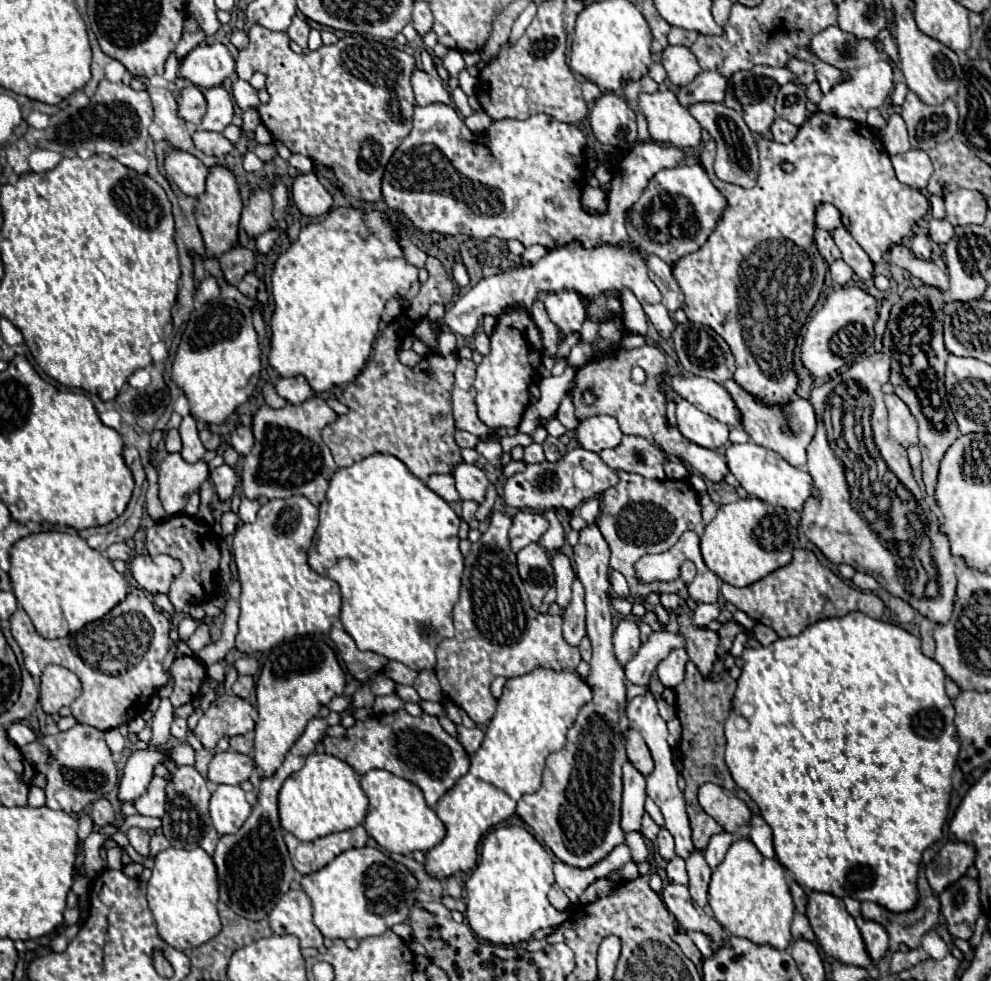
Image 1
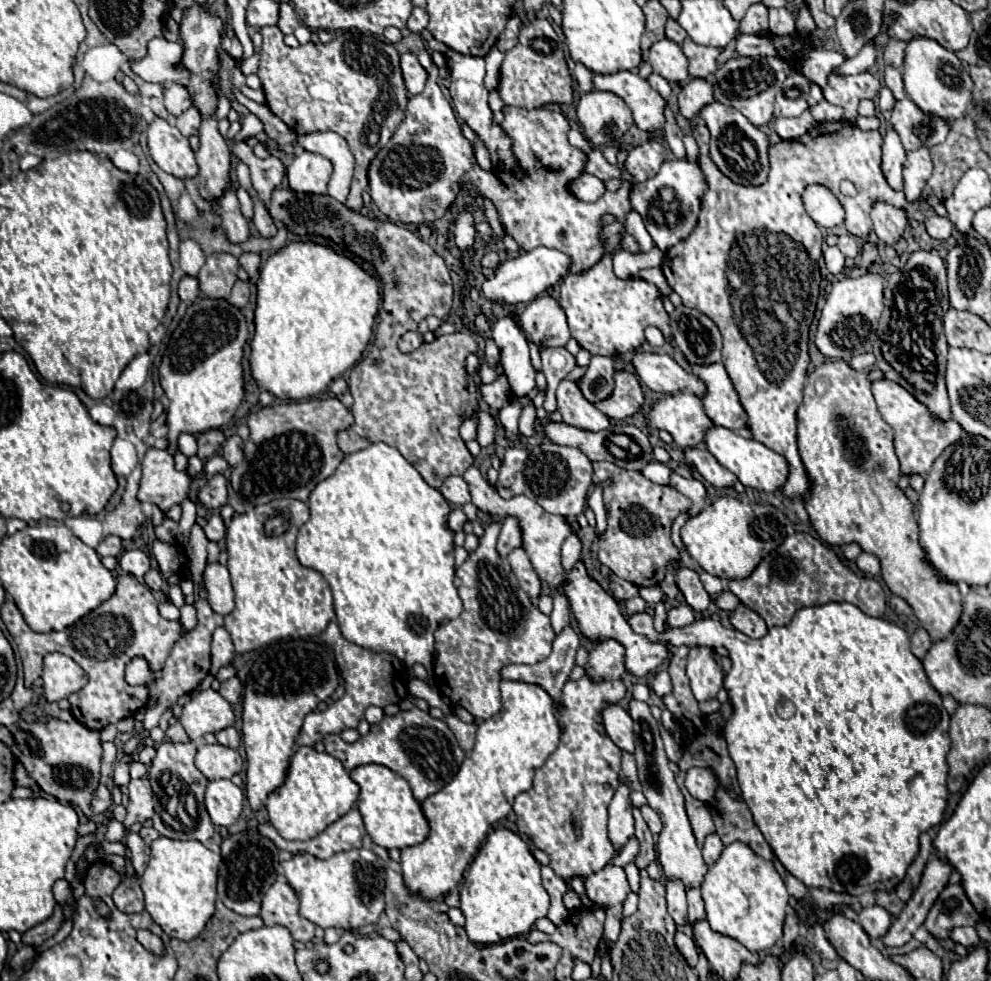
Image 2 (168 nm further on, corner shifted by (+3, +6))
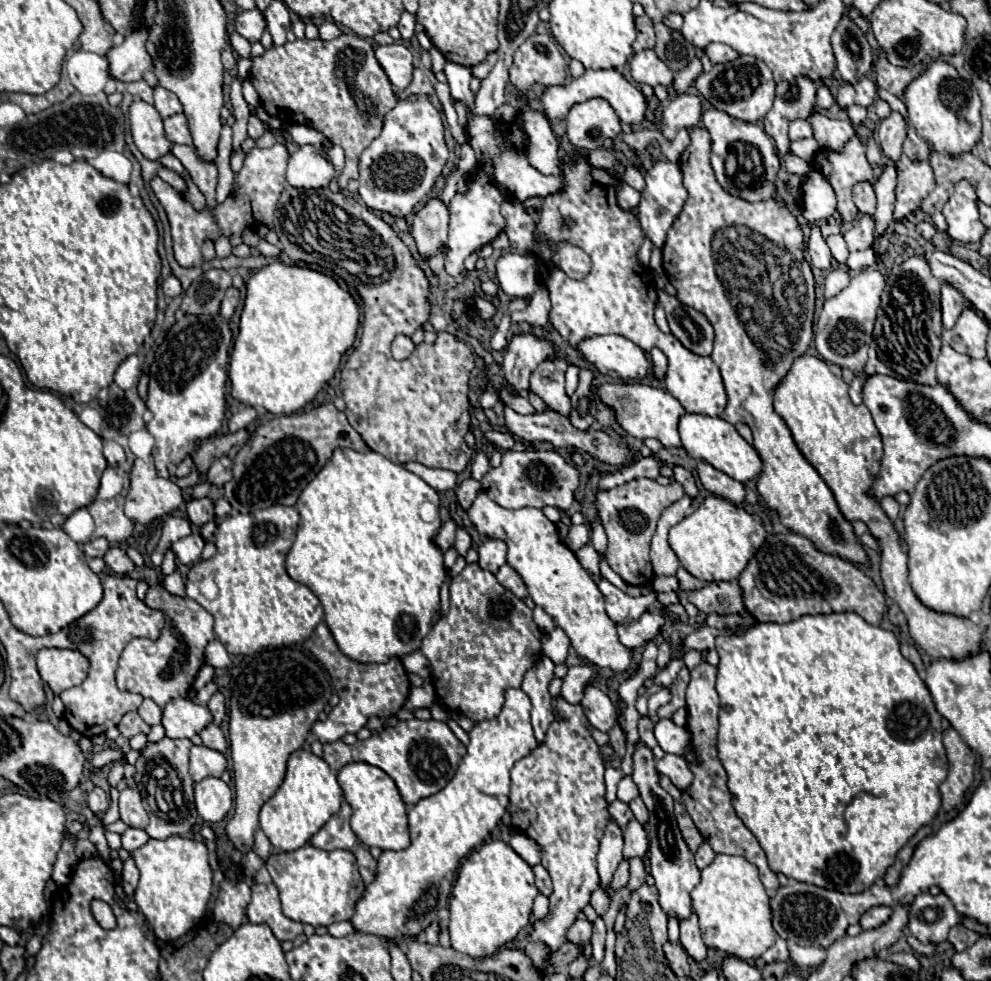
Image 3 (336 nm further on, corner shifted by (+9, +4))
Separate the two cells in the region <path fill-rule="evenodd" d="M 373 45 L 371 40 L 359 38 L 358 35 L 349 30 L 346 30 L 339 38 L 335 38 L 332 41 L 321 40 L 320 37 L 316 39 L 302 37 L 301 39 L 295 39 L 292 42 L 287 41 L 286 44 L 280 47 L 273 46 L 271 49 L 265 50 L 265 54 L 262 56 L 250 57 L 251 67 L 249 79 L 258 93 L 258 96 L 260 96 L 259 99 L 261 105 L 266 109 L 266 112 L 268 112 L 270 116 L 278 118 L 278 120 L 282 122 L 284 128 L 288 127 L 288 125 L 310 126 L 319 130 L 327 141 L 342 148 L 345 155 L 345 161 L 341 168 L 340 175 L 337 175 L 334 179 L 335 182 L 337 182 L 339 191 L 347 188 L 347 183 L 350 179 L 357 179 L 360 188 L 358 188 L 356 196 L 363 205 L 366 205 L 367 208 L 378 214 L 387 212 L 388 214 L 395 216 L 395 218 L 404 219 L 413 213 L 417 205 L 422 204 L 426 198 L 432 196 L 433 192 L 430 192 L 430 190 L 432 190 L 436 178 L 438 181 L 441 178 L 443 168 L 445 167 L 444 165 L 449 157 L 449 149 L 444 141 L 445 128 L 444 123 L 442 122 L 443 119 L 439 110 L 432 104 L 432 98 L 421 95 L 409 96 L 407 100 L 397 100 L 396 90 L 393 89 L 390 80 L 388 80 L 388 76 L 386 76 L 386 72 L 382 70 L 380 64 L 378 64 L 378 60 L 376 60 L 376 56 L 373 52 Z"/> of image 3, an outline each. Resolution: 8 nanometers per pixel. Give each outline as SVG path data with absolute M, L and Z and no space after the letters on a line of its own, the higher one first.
M346 30L332 41L321 40L320 37L316 39L302 37L292 42L287 41L280 47L273 46L265 50L262 56L250 57L250 82L260 96L261 105L270 116L278 118L284 128L288 125L310 126L319 130L327 141L342 148L345 161L340 175L334 179L339 191L347 188L350 179L359 177L361 152L379 136L385 114L395 108L399 101L386 72L376 60L373 45L371 40L359 38L352 31Z
M409 96L387 112L379 136L361 152L359 157L360 185L357 198L376 213L387 212L395 218L412 214L417 205L432 196L432 186L441 178L449 149L444 141L441 113L429 96Z

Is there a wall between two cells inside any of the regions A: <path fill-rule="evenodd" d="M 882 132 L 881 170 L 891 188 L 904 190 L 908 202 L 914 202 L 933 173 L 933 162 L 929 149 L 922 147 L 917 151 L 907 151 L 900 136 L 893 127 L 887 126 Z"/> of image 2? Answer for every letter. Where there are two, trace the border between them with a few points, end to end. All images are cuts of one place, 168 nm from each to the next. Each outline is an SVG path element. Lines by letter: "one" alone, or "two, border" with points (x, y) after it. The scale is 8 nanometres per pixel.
A: two, border (907, 151), (902, 165), (903, 189)

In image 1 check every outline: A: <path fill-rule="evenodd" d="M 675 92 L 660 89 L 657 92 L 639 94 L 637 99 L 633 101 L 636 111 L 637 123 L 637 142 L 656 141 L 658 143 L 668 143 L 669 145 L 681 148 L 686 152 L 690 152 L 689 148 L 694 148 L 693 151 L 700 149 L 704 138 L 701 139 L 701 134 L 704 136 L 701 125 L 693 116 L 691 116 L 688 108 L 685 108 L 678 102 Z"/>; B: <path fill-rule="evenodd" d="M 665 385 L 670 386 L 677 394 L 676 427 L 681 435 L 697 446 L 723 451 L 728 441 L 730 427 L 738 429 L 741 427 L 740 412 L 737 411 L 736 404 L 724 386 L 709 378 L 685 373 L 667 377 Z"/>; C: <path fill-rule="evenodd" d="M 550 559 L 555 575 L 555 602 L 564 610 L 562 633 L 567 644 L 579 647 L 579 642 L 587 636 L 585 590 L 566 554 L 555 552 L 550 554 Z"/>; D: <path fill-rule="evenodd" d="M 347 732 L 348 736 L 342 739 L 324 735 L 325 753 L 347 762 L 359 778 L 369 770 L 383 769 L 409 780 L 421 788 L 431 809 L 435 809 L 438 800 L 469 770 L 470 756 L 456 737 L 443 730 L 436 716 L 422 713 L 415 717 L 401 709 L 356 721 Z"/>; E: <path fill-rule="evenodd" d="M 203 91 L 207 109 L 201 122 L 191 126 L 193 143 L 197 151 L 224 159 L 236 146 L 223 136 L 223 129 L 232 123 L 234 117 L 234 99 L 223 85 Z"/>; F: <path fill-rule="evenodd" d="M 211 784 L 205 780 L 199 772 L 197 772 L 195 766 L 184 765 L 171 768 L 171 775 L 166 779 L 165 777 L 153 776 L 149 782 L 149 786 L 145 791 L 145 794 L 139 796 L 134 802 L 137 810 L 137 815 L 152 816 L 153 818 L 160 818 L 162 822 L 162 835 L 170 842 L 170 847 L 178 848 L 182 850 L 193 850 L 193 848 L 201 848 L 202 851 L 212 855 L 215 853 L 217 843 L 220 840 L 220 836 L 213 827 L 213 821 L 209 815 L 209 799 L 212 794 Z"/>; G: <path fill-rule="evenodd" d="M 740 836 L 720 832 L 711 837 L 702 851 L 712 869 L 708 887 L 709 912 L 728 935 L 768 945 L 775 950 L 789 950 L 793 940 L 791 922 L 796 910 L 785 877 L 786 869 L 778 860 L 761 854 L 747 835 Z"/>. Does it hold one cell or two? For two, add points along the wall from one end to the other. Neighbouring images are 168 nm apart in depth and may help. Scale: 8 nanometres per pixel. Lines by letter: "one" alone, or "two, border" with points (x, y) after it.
A: two, border (636, 113), (639, 112), (644, 117), (651, 139)
B: two, border (677, 399), (686, 399), (702, 411), (709, 413), (714, 418), (730, 426)
C: two, border (576, 579), (571, 584), (571, 599), (564, 611)
D: one
E: two, border (193, 132), (195, 130), (212, 130), (222, 133)
F: two, border (168, 778), (164, 788), (164, 813), (161, 818)
G: two, border (736, 837), (731, 842), (724, 858), (712, 869)

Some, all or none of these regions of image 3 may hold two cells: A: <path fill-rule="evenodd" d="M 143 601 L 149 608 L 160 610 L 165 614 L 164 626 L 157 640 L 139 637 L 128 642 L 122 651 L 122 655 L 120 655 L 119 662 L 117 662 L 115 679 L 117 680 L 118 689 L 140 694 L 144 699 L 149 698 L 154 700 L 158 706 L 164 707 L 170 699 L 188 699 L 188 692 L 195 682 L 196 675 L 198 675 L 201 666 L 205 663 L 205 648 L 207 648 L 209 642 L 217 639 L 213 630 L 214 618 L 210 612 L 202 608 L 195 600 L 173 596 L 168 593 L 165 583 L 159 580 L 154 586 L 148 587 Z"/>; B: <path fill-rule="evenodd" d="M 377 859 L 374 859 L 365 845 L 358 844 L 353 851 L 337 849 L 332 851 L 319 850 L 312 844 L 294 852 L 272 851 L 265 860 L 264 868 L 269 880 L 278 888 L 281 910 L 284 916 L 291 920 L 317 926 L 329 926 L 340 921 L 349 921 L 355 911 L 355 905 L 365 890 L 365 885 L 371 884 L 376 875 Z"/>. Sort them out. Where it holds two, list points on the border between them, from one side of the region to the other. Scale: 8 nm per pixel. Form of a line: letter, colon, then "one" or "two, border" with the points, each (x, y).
A: one
B: two, border (353, 851), (357, 870), (364, 885)

